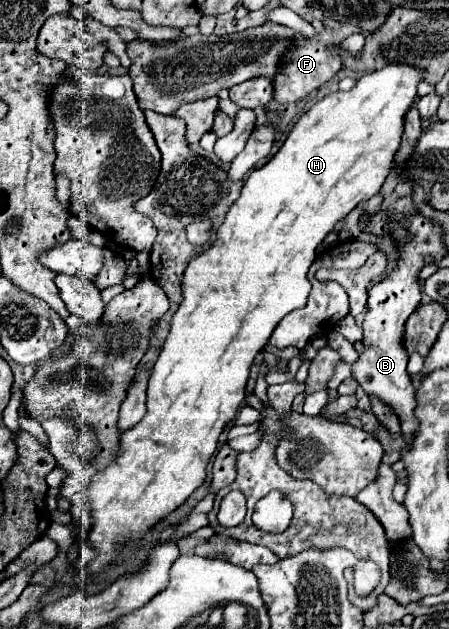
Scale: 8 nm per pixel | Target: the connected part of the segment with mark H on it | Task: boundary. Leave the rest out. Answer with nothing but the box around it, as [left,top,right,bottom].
[78,65,424,579]

